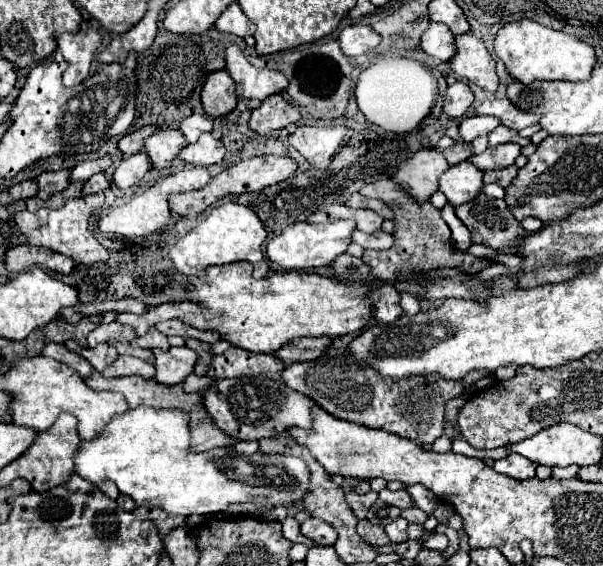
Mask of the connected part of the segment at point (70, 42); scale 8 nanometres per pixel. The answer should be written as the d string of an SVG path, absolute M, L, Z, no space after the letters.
M84 25L76 33L58 33L56 41L60 55L70 63L64 71L64 85L74 87L90 75L94 53L102 45L102 33L94 27Z

